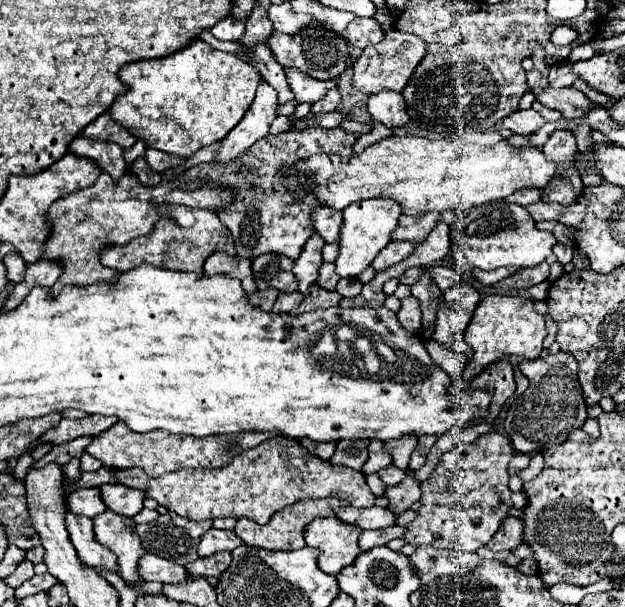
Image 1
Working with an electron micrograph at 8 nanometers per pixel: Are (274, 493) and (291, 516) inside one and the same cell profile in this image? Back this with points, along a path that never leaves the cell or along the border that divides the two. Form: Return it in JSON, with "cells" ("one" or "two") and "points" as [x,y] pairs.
{"cells":"two","points":[[237,520],[247,517],[256,523],[264,524],[272,518],[274,513],[298,501],[328,498]]}

